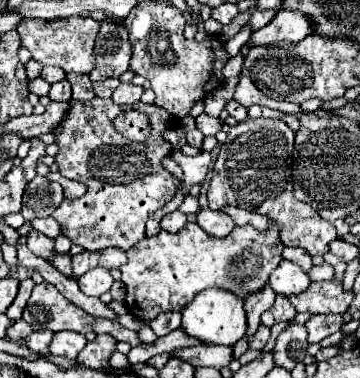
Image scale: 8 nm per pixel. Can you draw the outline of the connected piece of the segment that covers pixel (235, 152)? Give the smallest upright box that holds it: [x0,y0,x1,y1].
[208,119,336,257]

